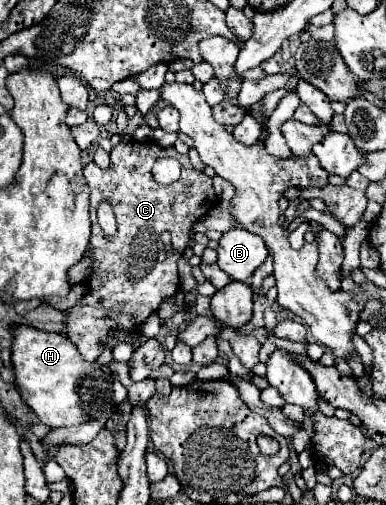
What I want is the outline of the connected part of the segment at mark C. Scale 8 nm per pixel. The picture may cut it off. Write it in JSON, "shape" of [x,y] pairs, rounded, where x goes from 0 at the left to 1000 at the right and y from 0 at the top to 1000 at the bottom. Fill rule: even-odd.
{"shape":[[[396,279],[308,283],[288,295],[288,327],[277,335],[231,323],[215,331],[215,347],[236,374],[241,457],[225,485],[236,501],[236,545],[220,552],[225,580],[194,608],[168,616],[168,663],[225,715],[251,715],[277,687],[277,663],[288,663],[288,655],[324,659],[282,679],[288,691],[303,687],[303,679],[334,679],[345,691],[360,687],[360,675],[345,671],[345,663],[360,659],[355,648],[365,648],[391,620],[407,620],[422,596],[453,588],[464,576],[459,513],[484,485],[495,450],[567,398],[547,354],[526,339],[505,339],[484,307],[459,303],[448,291],[417,295]],[[417,311],[453,311],[469,323],[469,354],[459,362],[412,366],[396,358],[391,327]],[[262,398],[293,406],[303,434],[298,469],[272,465],[256,450],[251,410]],[[422,457],[438,457],[448,469],[448,505],[427,501],[417,481]]]}

